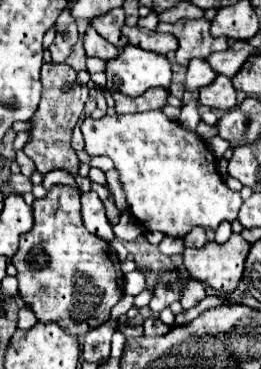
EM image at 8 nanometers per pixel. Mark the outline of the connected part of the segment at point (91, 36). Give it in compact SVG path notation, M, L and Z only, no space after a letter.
M92 27L86 29L84 47L86 47L86 55L88 55L88 57L100 57L100 59L104 59L104 61L116 59L118 53L120 53L114 45L108 45L108 41L104 41Z

